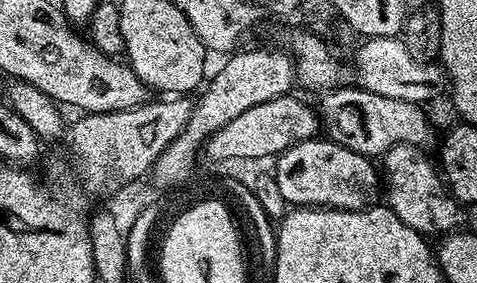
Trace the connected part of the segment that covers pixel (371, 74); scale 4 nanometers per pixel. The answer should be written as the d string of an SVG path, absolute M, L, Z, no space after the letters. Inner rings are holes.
M387 35L377 39L365 38L363 43L364 48L356 55L355 82L362 85L365 91L417 105L427 104L427 99L432 99L443 91L445 94L449 82L443 66L436 61L424 62L414 57L403 38Z

